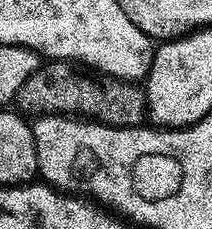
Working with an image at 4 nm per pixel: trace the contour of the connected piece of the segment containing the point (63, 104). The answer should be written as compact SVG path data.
M47 61L21 85L17 96L18 110L32 111L32 116L69 115L110 127L141 127L148 122L146 90L138 82L114 79L74 61Z

